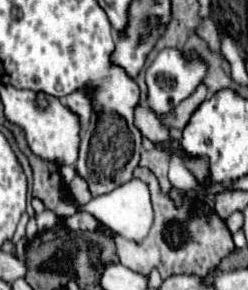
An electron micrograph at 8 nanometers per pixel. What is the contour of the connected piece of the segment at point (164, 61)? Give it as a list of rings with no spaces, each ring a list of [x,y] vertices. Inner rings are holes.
[[[163,49],[157,59],[153,61],[153,65],[147,69],[147,87],[149,87],[149,105],[155,113],[169,113],[179,101],[187,99],[195,87],[203,81],[207,73],[207,65],[197,57],[191,55],[191,61],[185,59],[185,55],[181,55],[177,49]]]

